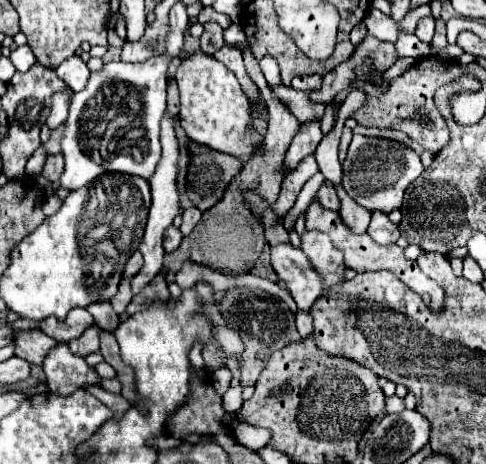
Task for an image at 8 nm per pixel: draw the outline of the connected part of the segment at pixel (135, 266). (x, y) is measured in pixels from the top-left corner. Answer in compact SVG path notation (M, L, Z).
M139 250L137 252L133 252L131 254L131 258L127 260L127 266L125 266L125 270L123 270L123 278L133 278L137 272L139 272L139 268L143 266L143 258L141 258L141 254L139 254Z

